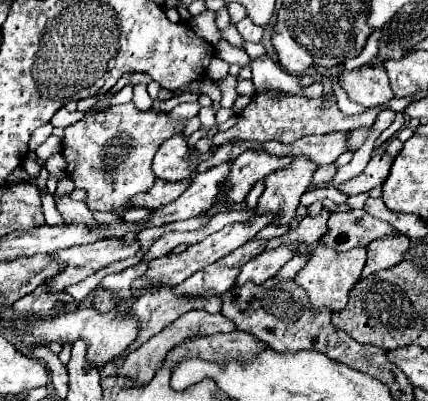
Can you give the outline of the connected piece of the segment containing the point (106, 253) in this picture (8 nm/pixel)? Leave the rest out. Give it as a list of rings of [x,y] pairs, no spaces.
[[[106,239],[84,247],[70,247],[54,253],[56,261],[66,261],[66,269],[46,281],[54,291],[64,291],[66,287],[90,277],[98,269],[108,267],[114,261],[128,259],[140,251],[138,239],[134,243],[124,243],[122,239]]]

